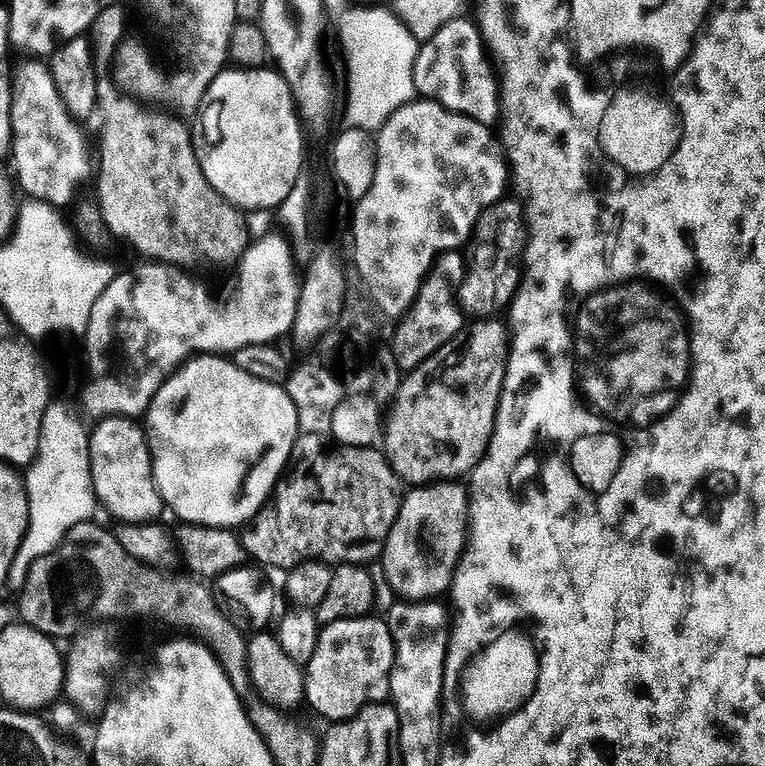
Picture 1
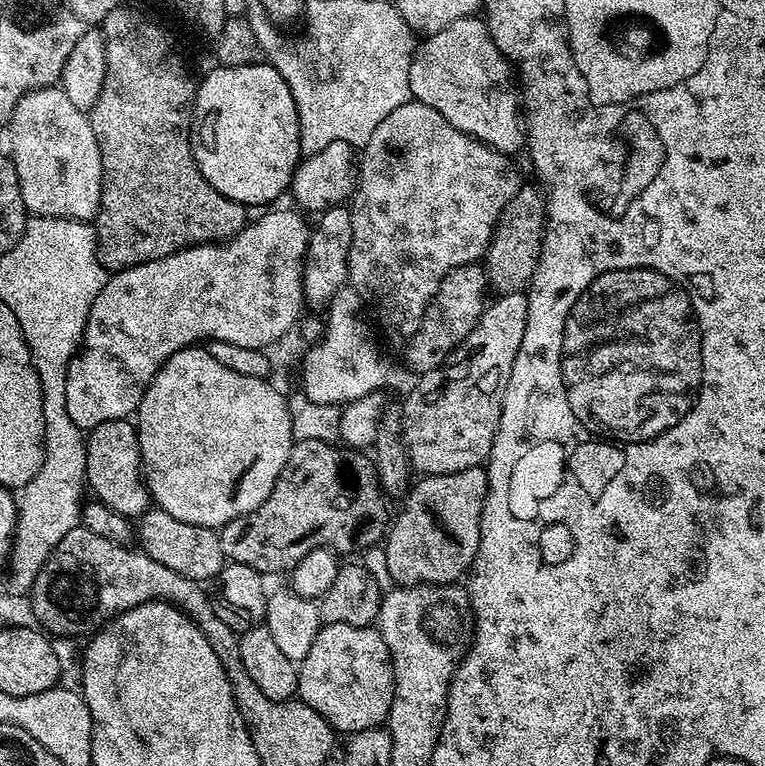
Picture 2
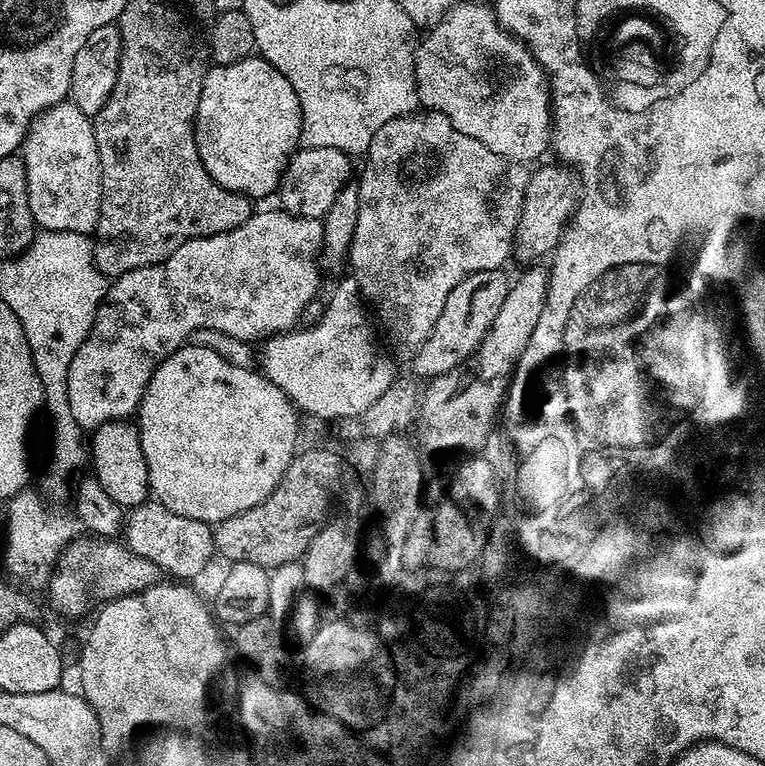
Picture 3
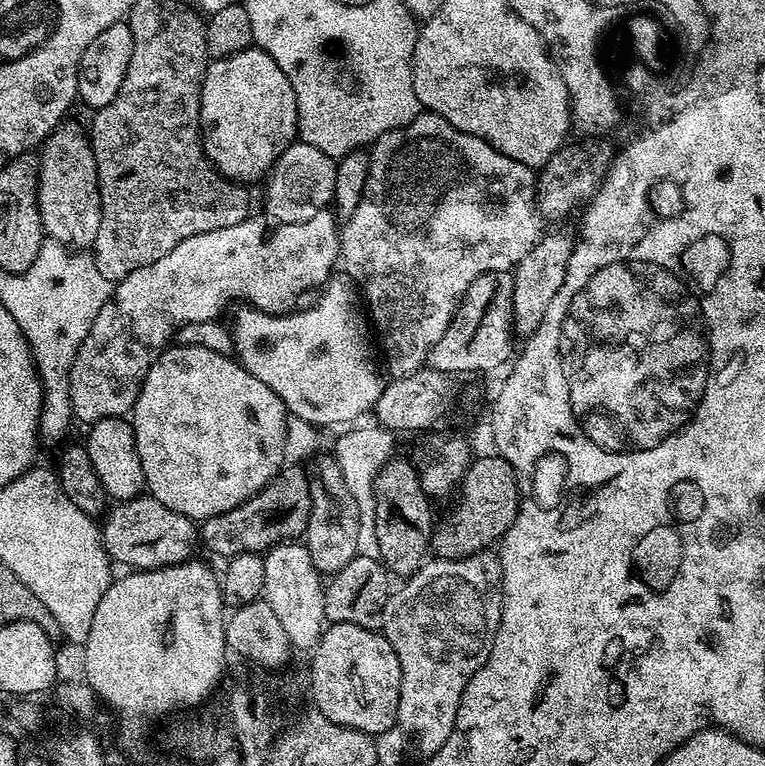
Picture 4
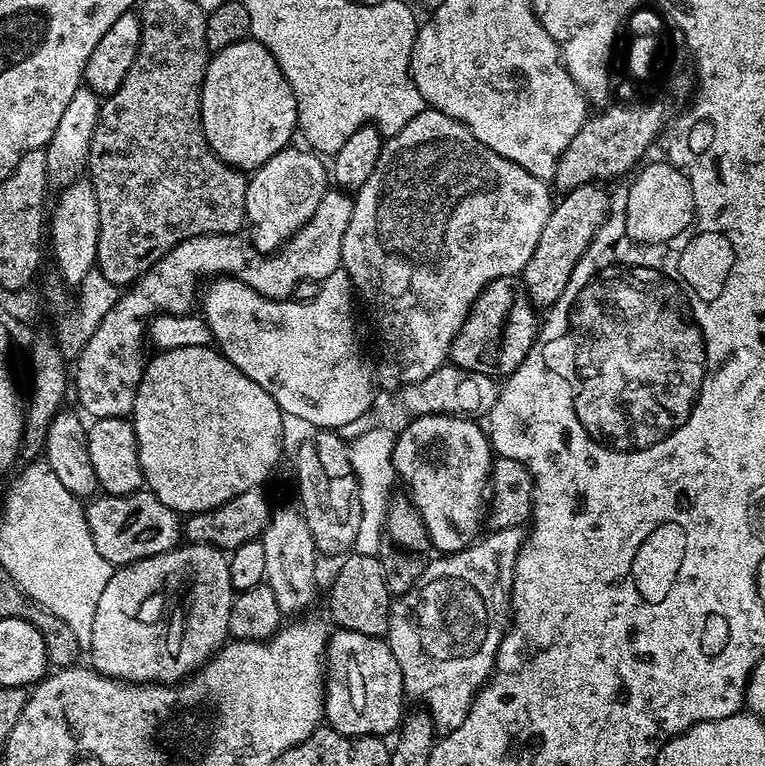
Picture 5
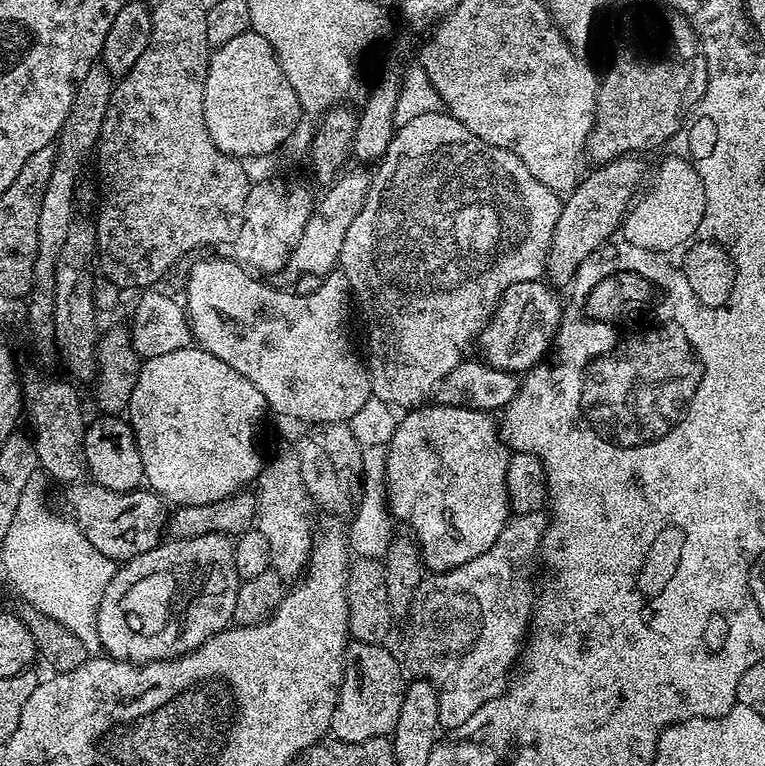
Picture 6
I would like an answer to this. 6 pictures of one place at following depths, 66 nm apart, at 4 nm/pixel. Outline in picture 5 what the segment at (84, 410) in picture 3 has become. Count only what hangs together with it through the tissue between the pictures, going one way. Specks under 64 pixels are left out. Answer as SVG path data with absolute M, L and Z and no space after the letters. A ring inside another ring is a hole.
M330 188L318 204L314 216L295 229L291 238L271 254L259 252L255 244L245 237L244 241L240 234L195 236L171 248L145 276L141 276L121 295L110 314L98 322L98 330L94 330L90 342L86 342L79 356L75 357L74 392L76 388L79 407L85 413L88 411L89 417L98 420L127 417L131 413L146 363L144 344L146 346L149 321L162 312L179 316L191 313L192 303L198 300L203 276L235 276L254 290L264 292L266 289L267 296L272 300L289 299L295 293L292 291L307 280L323 282L332 277L341 267L342 238L350 224L353 202L354 198L347 191Z

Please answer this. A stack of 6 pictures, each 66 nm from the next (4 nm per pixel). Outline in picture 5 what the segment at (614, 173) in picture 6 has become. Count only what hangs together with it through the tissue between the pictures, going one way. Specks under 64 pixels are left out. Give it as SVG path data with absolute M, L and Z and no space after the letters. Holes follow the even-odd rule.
M593 182L567 189L564 197L555 201L550 218L546 218L546 227L542 229L542 238L538 238L538 246L534 246L534 254L530 254L530 262L526 262L522 273L524 289L537 309L551 308L562 290L566 290L576 260L586 254L594 238L593 228L600 223L601 216L608 212L605 209L606 191L607 187Z

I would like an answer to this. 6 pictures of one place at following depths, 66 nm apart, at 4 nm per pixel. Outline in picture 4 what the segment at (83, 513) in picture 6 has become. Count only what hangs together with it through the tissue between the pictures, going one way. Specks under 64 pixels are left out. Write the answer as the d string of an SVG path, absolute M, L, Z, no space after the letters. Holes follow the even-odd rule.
M151 494L135 496L133 500L122 500L111 505L110 511L102 520L103 544L109 557L118 565L129 564L132 570L145 568L165 568L171 564L181 564L193 555L192 547L198 544L198 528L189 516L178 514L178 510L170 510L170 506L162 506Z

